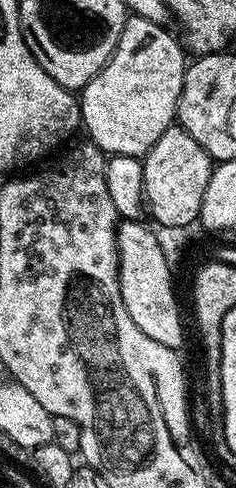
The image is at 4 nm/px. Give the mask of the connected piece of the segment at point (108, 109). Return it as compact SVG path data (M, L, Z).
M129 16L111 59L104 64L98 75L94 75L94 79L90 79L78 97L80 120L83 128L88 128L88 133L92 136L89 137L91 144L103 149L108 155L143 158L150 147L158 143L162 131L166 131L177 120L176 108L180 102L186 68L184 57L186 58L185 46L171 28L150 23L150 19Z

